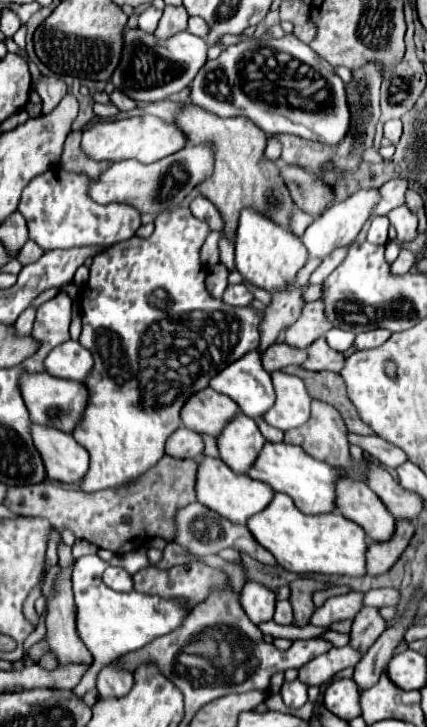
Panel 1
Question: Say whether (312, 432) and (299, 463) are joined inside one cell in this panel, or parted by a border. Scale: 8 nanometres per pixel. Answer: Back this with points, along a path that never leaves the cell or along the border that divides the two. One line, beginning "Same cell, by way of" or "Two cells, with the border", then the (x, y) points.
Two cells, with the border (284, 441), (287, 444), (299, 446), (306, 455), (312, 456), (315, 460), (326, 462), (334, 467), (343, 467), (356, 473), (360, 472)

